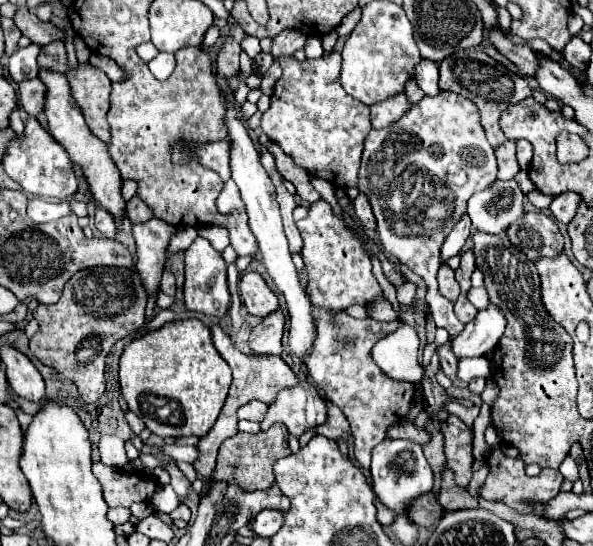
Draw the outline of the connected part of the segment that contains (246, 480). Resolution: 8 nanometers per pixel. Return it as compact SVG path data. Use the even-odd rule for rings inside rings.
M275 423L267 431L258 434L238 432L227 438L219 448L217 464L209 480L235 480L247 490L269 490L273 486L273 462L291 454L288 444L288 431L281 423Z

